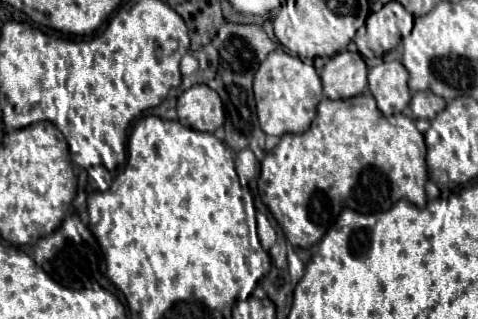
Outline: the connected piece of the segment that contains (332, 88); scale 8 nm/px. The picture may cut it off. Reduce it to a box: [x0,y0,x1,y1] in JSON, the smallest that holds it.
[321,53,367,99]

